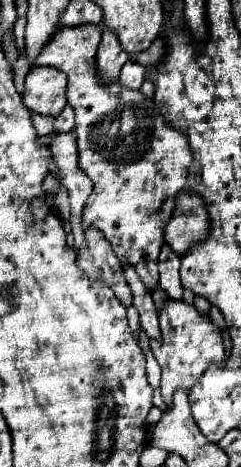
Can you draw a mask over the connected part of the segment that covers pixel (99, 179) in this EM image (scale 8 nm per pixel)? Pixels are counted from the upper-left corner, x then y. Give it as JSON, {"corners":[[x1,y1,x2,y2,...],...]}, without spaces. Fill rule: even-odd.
{"corners":[[81,25,81,27,63,27,51,39,51,45,43,49,37,65,55,67,63,71,69,79,67,85,67,103,75,111,75,141,79,149,79,169,93,181,93,193,87,199,83,213,83,229,95,227,103,233,103,237,111,243,115,255,137,269,141,281,149,291,155,291,159,285,159,253,165,245,165,225,169,223,175,211,175,199,181,191,195,191,199,187,199,167,191,155,189,141,177,129,171,129,157,105,147,99,141,91,127,89,115,83,103,83,97,73,95,57,97,47,101,43,101,27,97,25],[195,175,195,181,189,177]]}

